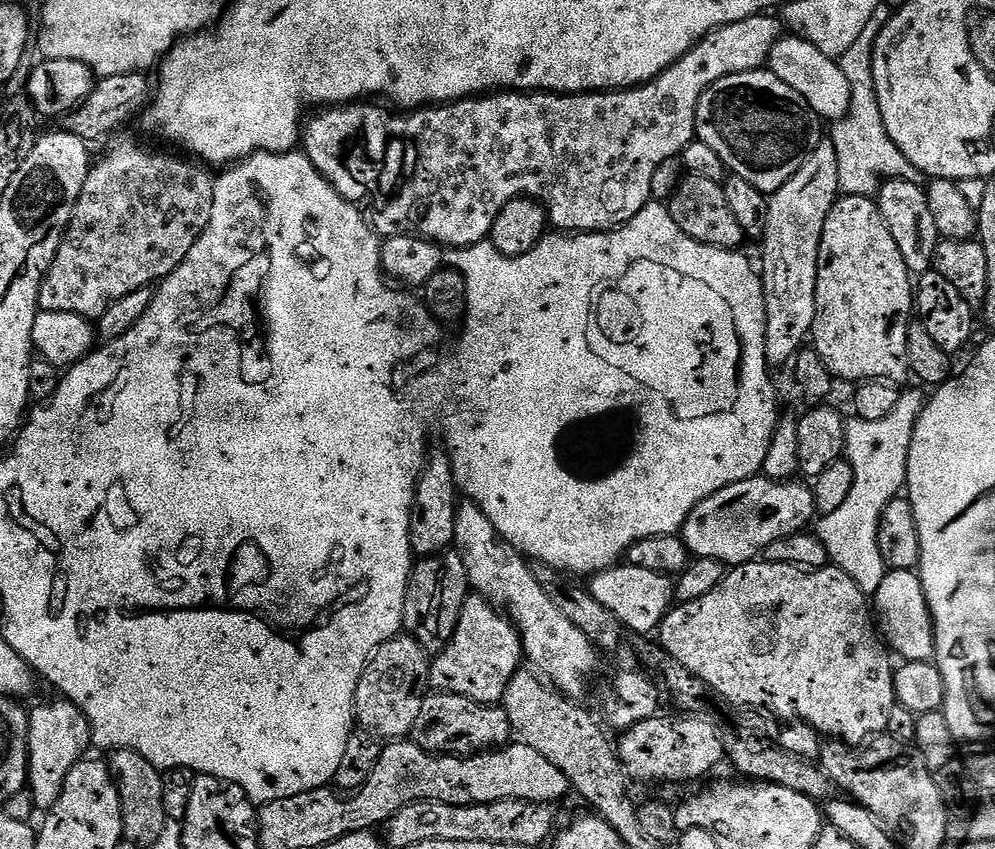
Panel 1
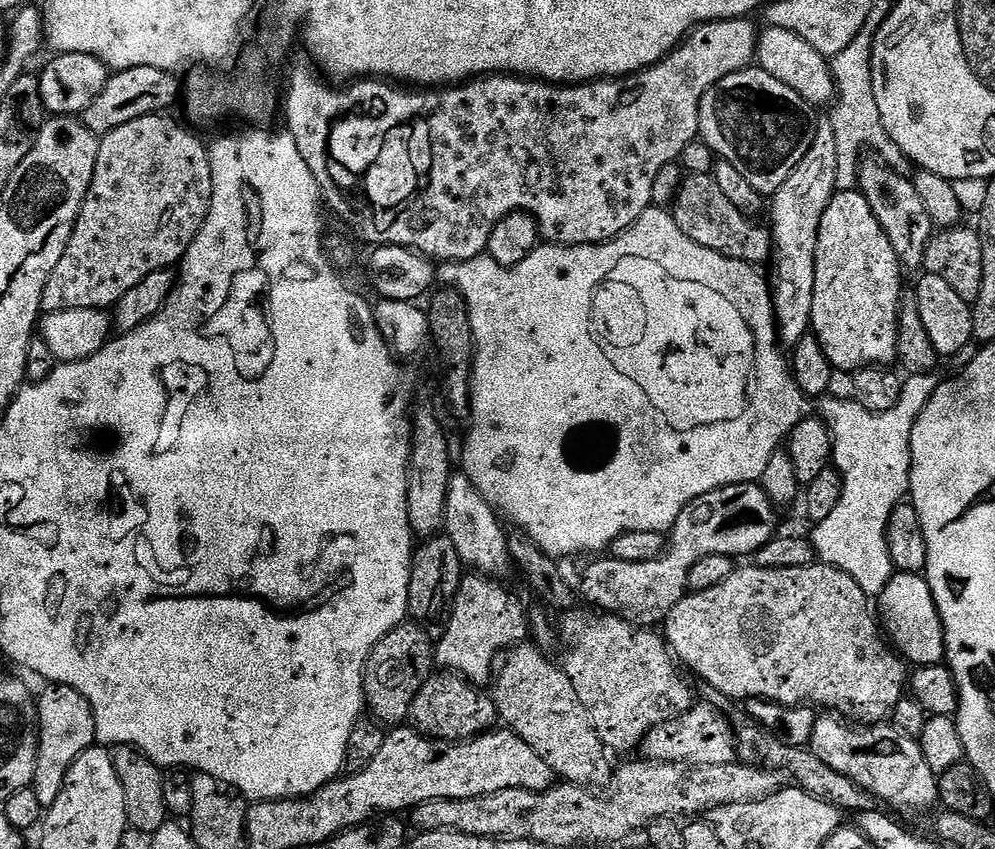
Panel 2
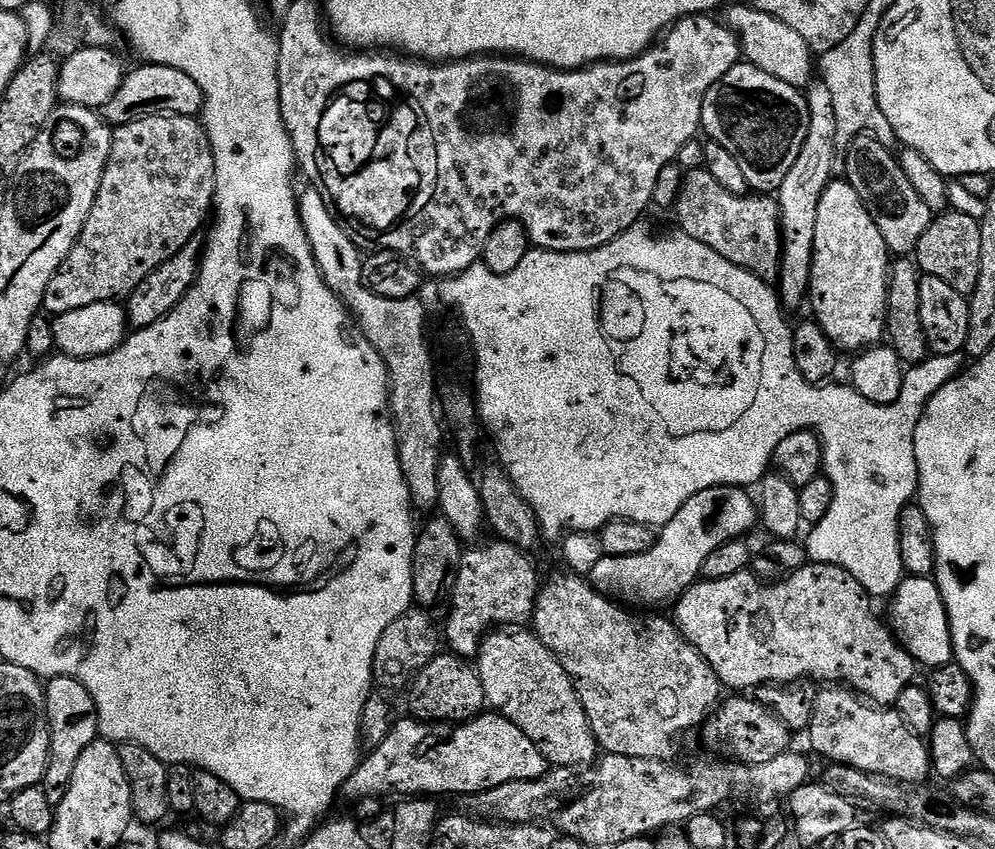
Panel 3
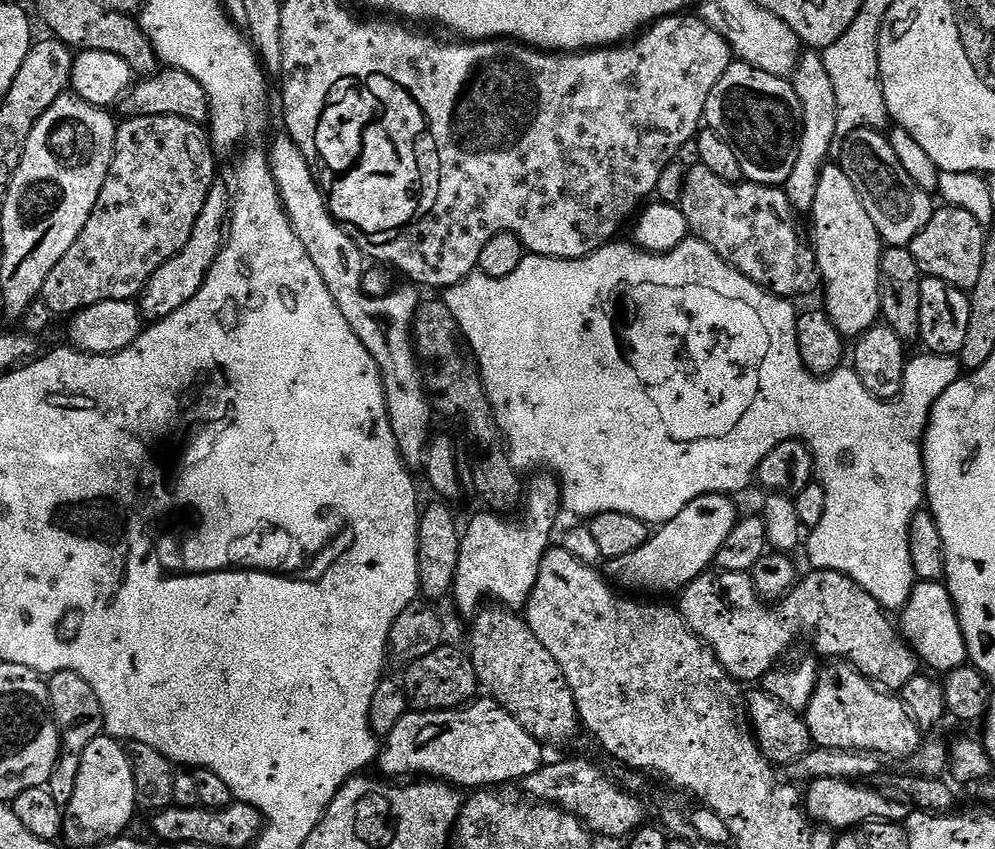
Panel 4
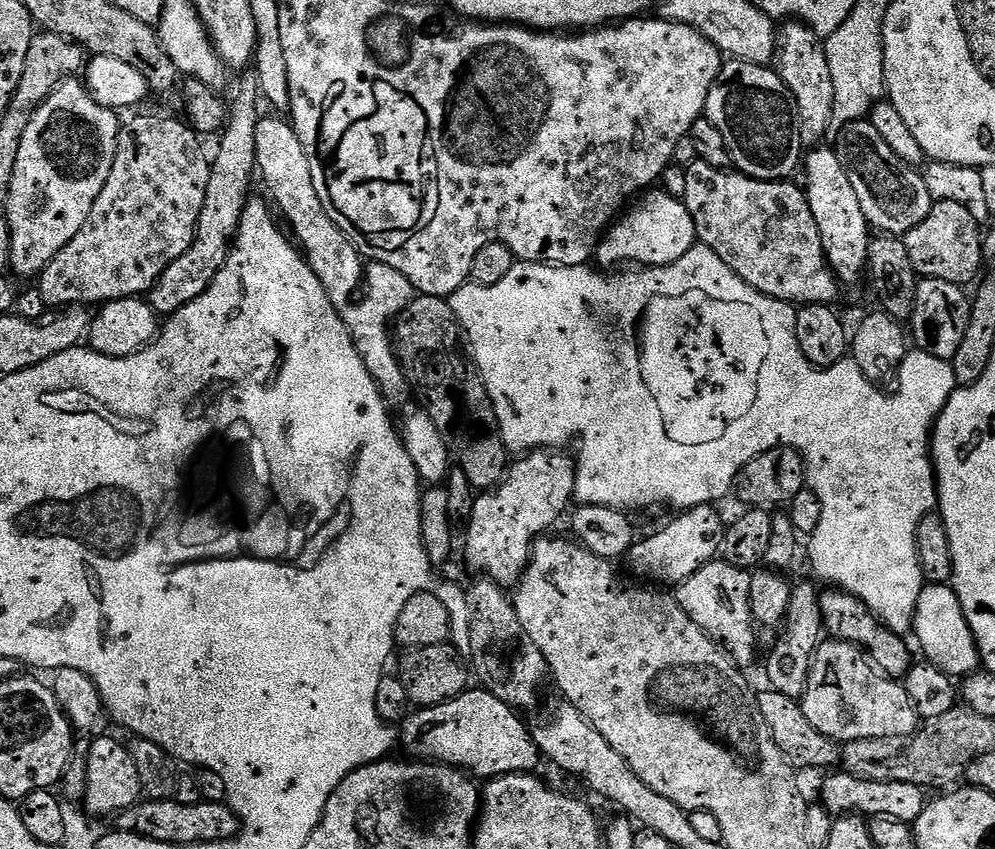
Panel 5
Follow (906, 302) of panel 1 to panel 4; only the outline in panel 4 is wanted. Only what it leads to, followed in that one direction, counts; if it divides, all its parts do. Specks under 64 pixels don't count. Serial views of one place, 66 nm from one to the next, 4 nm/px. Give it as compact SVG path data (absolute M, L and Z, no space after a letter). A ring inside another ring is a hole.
M839 163L825 164L818 178L818 188L814 194L814 206L810 213L810 219L812 219L813 241L811 240L811 243L814 245L816 254L816 271L822 288L824 284L822 310L845 338L858 338L881 319L880 254L882 241L874 222L870 222L870 214L866 214L866 206L862 206L862 202L858 198L858 190L854 190L850 178L846 178Z

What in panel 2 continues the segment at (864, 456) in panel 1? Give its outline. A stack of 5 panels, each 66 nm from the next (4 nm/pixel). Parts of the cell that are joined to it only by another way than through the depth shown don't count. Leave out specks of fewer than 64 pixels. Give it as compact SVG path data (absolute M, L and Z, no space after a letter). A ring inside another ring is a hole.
M931 372L921 376L908 376L904 380L902 398L898 406L894 406L894 410L886 410L879 414L866 410L852 398L847 398L848 400L828 398L823 401L825 404L822 419L832 435L832 464L839 472L844 485L838 506L834 506L834 511L831 512L830 518L826 518L826 522L811 529L813 532L810 533L810 539L817 557L823 563L850 574L850 578L854 578L854 582L858 582L858 586L862 586L862 590L870 598L880 597L894 573L890 550L886 546L886 530L890 516L894 514L899 504L905 503L910 492L908 483L912 473L914 422L918 414L922 414L926 402L930 402L934 390L938 390L941 382L941 377Z

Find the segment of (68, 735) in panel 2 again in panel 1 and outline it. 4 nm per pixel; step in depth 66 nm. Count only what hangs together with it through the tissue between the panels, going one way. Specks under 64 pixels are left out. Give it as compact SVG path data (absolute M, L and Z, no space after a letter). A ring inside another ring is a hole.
M55 698L49 704L40 704L28 713L28 782L26 791L34 798L37 809L47 810L58 802L66 774L74 770L79 760L85 759L87 748L93 747L92 731L86 714L76 704Z

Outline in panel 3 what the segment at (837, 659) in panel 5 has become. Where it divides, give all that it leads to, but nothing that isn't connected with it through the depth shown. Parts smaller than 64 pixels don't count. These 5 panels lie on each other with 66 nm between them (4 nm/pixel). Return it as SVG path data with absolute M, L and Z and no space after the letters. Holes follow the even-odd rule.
M824 686L817 691L806 736L813 750L825 756L826 761L845 764L897 784L923 785L932 772L927 743L908 729L895 707L873 706L847 686Z

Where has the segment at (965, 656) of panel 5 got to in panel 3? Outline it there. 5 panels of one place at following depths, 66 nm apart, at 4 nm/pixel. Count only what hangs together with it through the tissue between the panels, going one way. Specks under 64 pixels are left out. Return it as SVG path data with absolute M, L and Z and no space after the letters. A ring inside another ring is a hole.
M926 576L905 577L892 594L890 603L890 630L901 646L914 657L917 665L931 670L953 661L955 652L949 616L935 579Z

